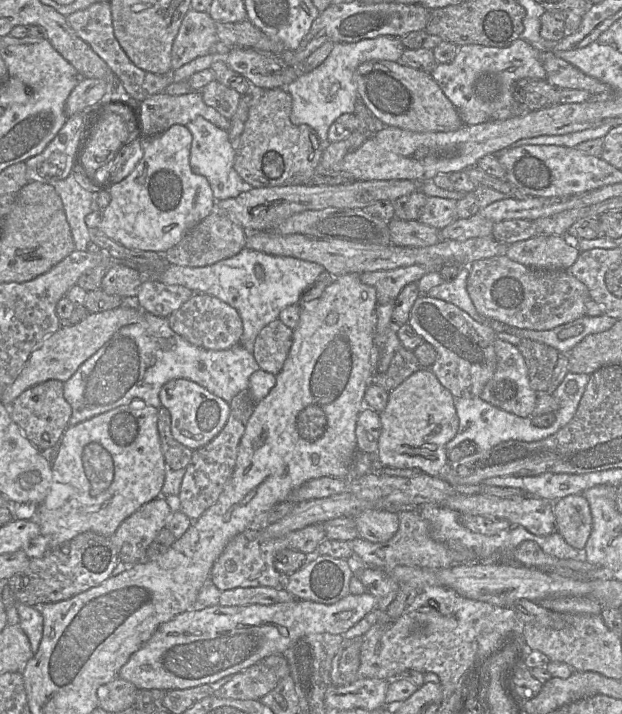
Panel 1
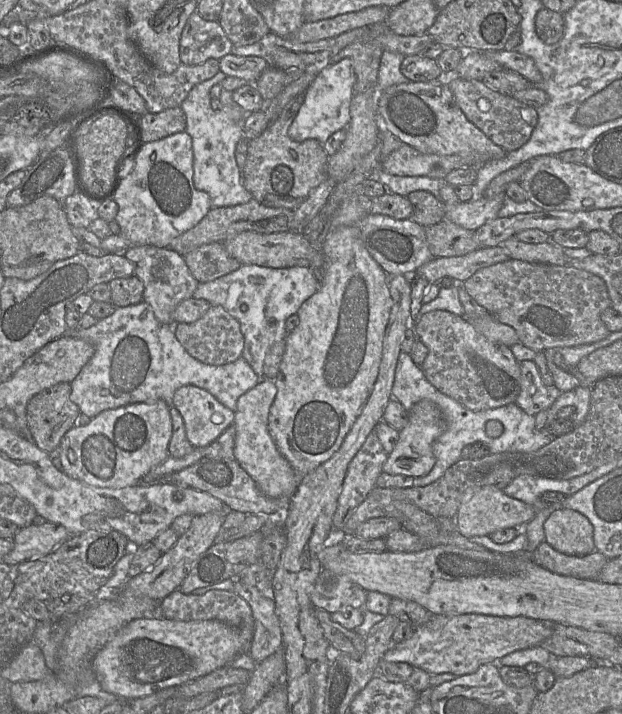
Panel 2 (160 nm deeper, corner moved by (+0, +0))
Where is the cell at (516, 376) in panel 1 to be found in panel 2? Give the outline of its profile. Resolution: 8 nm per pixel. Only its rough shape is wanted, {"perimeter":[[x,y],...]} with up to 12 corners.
{"perimeter":[[534,361],[520,364],[515,401],[536,415],[550,408],[562,391],[543,383]]}

